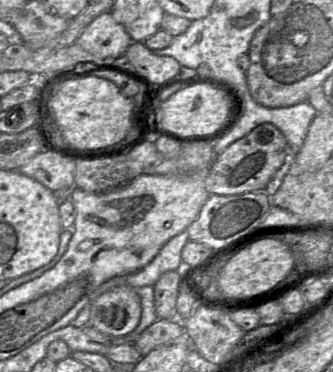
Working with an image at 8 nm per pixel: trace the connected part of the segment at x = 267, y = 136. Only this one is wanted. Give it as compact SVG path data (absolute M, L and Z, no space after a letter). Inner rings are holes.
M270 123L260 124L217 154L205 178L206 189L210 195L237 195L264 190L288 154L289 144L282 132Z

